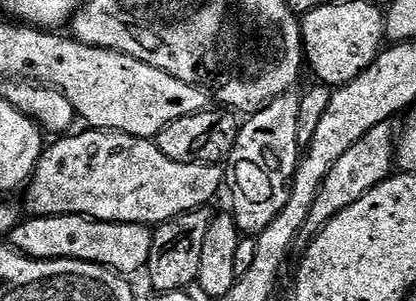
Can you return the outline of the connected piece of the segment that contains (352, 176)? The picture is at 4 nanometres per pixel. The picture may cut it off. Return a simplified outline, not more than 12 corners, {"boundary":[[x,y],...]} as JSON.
{"boundary":[[380,123],[331,167],[302,228],[313,238],[396,169]]}

